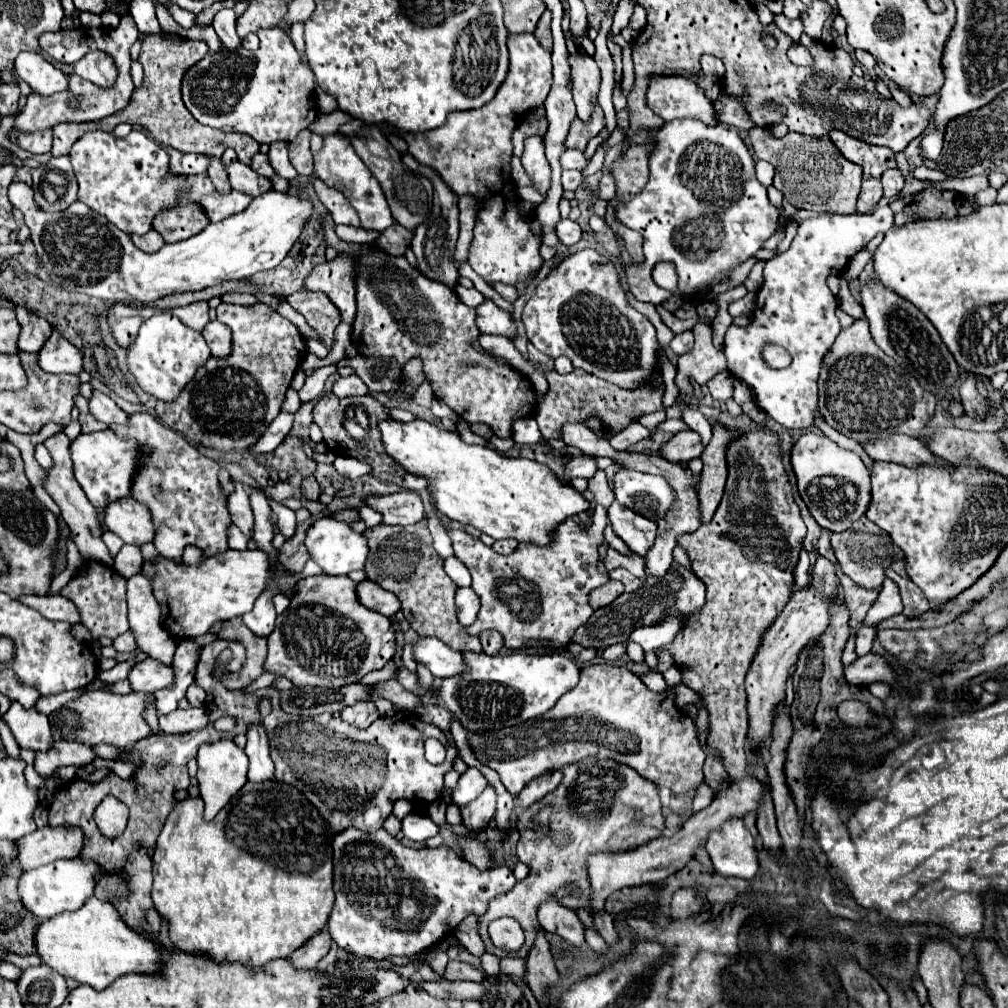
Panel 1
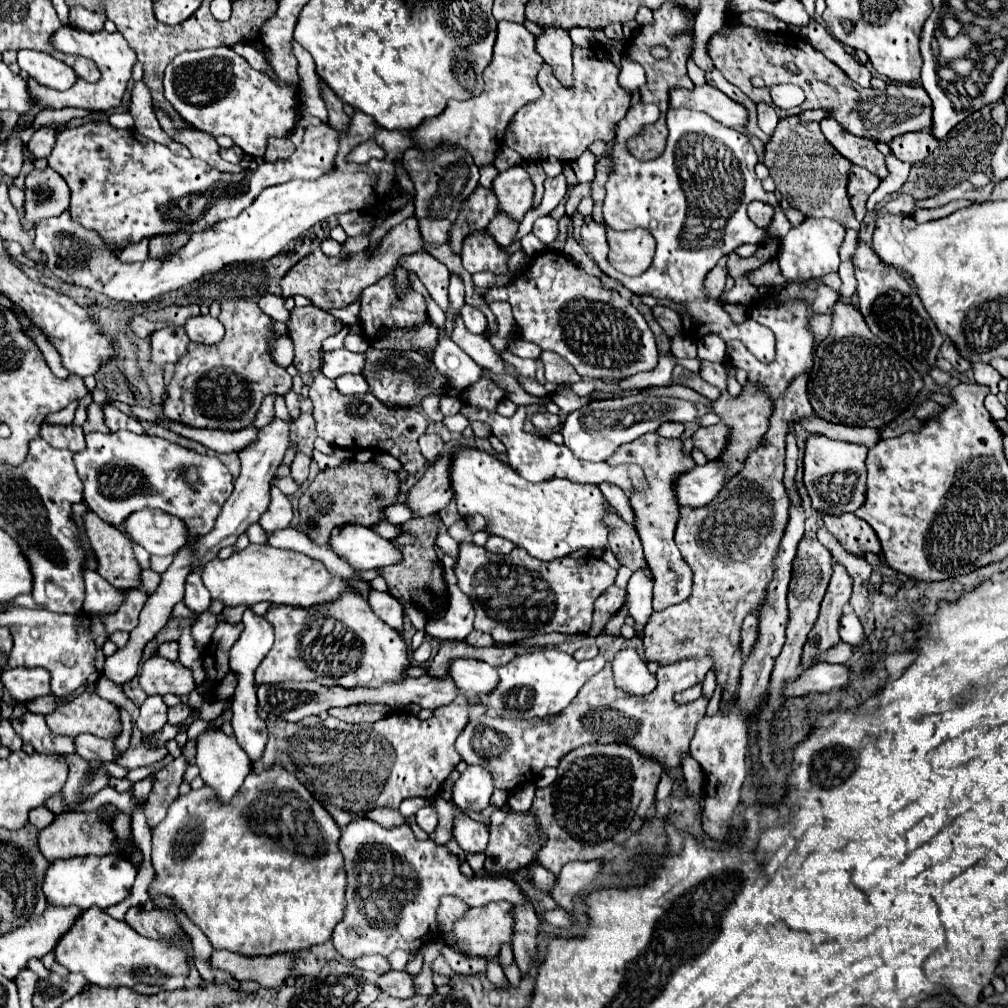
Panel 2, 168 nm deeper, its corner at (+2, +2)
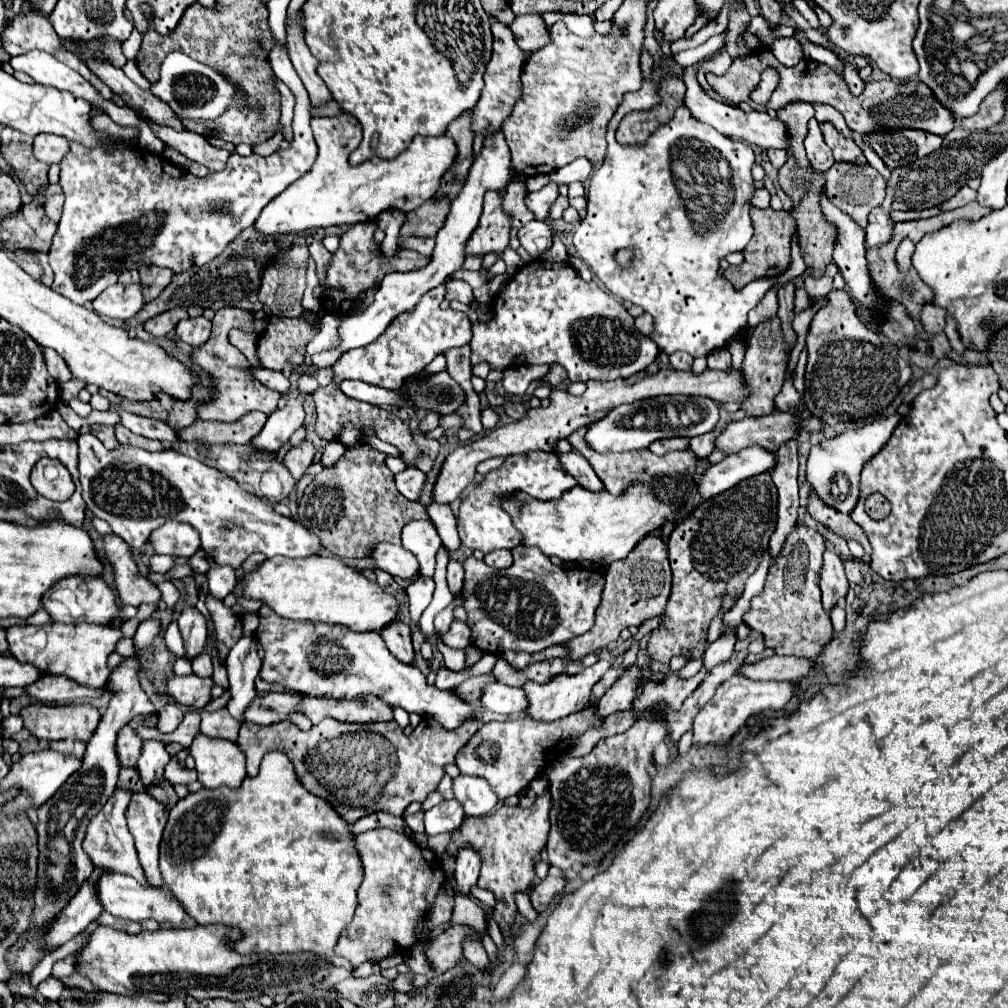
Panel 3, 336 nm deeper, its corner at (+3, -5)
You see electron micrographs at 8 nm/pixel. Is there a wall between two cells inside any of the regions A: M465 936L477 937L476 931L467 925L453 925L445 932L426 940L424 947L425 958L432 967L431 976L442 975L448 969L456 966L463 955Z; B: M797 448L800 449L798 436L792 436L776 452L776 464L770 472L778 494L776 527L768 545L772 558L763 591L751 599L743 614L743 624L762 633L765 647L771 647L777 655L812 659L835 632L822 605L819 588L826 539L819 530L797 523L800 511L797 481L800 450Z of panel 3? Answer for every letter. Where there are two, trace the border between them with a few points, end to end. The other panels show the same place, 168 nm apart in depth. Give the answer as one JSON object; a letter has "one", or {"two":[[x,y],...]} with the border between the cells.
{"A":"one","B":{"two":[[797,524],[787,533],[782,546],[773,558]]}}

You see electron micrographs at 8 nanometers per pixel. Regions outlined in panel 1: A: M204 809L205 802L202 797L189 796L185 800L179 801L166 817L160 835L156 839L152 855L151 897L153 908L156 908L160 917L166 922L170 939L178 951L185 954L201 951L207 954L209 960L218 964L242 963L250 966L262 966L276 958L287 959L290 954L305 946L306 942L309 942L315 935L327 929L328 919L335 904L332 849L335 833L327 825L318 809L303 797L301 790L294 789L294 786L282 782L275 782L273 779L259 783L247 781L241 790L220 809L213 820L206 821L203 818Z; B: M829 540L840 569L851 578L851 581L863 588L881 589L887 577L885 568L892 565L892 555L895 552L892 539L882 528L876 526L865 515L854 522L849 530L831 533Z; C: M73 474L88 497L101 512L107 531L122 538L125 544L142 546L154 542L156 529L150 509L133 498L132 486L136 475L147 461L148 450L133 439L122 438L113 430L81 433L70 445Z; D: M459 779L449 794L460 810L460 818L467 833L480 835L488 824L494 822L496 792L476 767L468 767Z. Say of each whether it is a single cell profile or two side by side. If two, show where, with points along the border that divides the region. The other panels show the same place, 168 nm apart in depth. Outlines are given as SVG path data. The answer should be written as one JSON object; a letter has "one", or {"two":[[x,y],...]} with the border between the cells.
{"A":"one","B":"one","C":{"two":[[132,497],[121,497],[112,501],[101,512]]},"D":{"two":[[489,785],[471,801],[457,805]]}}

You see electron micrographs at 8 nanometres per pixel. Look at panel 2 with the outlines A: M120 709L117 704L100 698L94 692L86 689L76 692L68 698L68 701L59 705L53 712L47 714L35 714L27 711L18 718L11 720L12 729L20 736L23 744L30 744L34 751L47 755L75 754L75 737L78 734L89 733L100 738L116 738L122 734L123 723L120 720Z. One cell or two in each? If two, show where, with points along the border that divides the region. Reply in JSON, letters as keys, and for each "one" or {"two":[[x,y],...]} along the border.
{"A":{"two":[[45,717],[45,724],[54,733],[74,738]]}}

